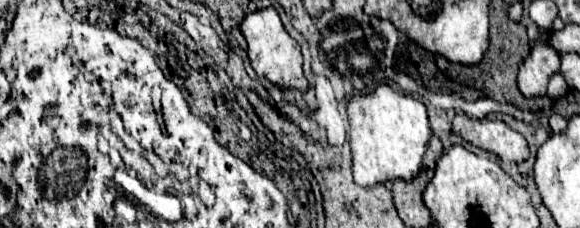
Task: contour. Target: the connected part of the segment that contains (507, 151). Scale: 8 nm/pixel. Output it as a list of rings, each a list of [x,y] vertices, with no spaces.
[[[457,114],[453,118],[453,132],[473,146],[497,154],[501,160],[519,164],[529,158],[525,136],[501,120],[475,120],[465,114]]]

